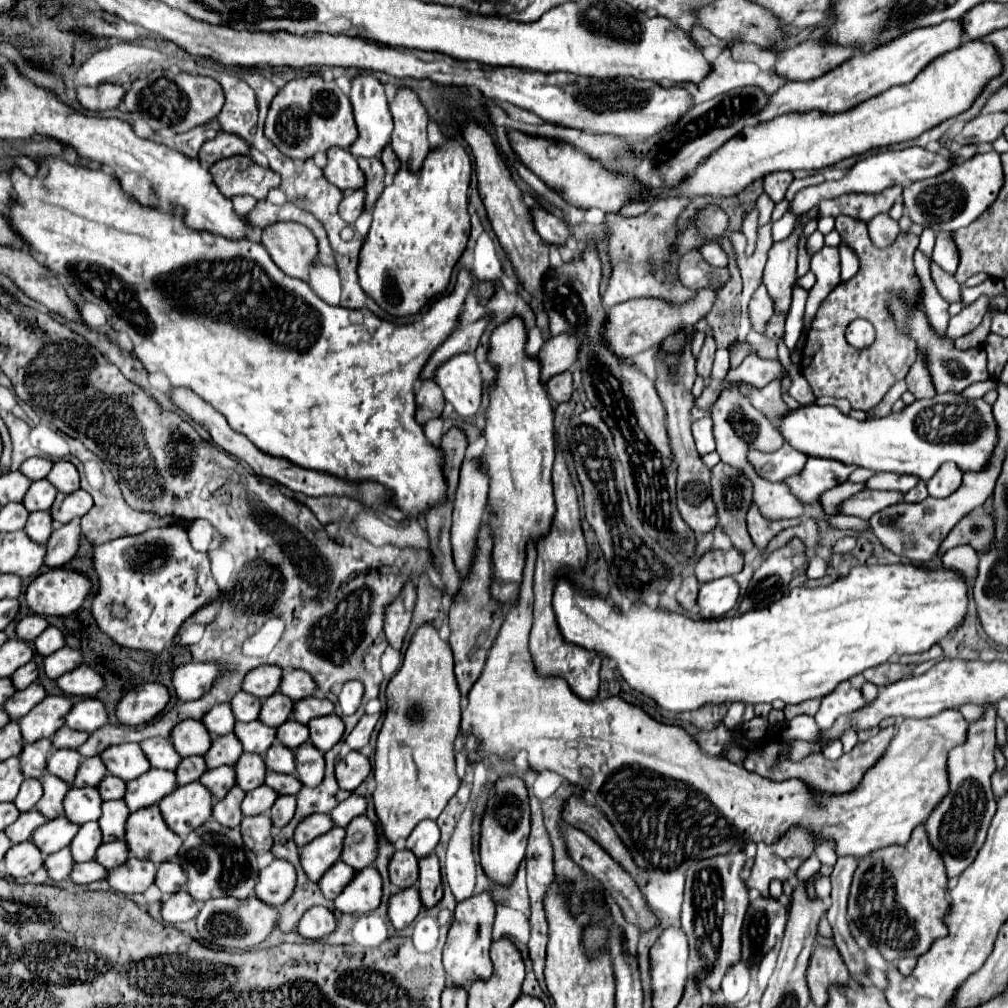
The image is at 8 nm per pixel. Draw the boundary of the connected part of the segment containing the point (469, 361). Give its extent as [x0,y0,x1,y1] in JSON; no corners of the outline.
[435,353,483,419]

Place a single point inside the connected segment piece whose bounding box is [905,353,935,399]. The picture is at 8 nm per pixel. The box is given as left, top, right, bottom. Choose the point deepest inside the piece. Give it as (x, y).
(918, 381)

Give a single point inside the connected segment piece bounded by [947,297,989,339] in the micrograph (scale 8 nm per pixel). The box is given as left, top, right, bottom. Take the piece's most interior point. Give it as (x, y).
(970, 318)

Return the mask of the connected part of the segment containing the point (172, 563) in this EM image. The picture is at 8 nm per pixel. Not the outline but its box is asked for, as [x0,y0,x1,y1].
[91,525,219,653]

